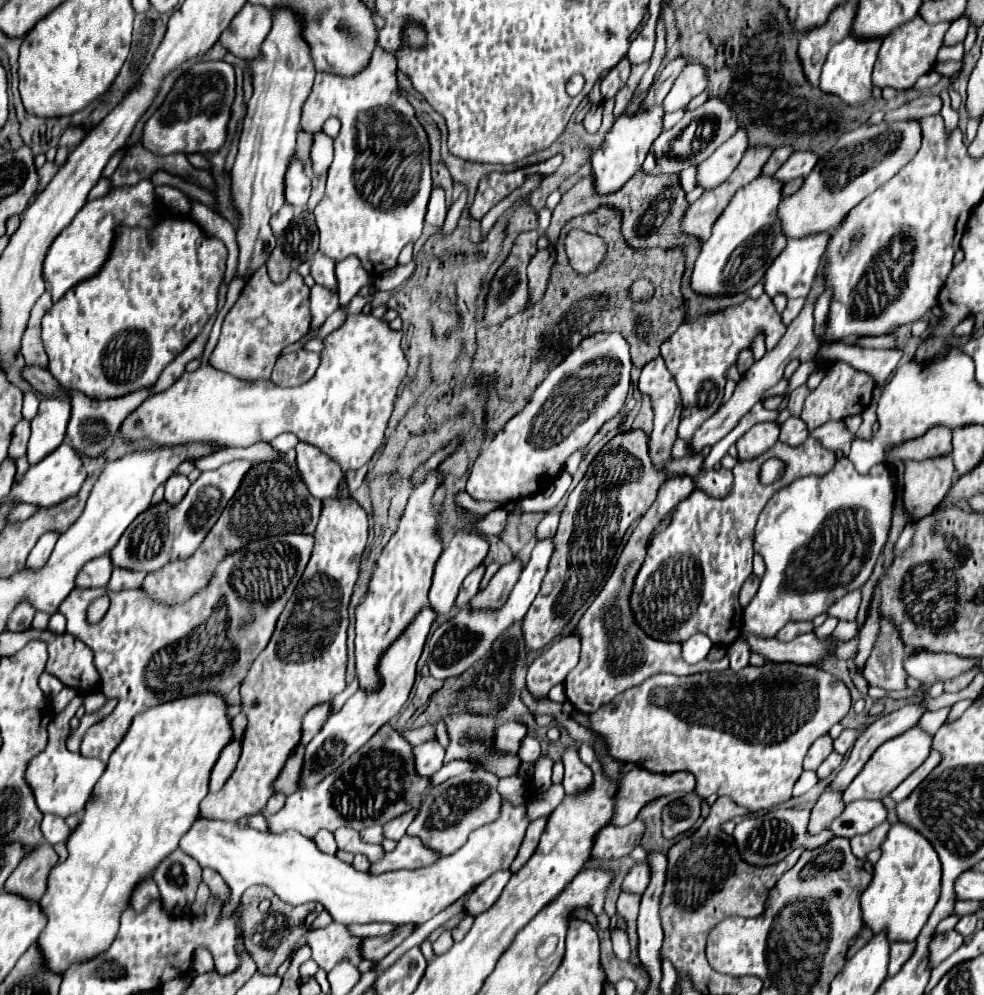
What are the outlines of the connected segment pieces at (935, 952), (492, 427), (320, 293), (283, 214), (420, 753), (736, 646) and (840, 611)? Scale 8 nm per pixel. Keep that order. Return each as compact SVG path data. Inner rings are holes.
M948 930L942 934L936 934L930 944L930 964L932 968L944 962L952 952L956 952L964 944L964 938L956 930Z
M598 206L590 214L572 218L562 228L562 234L554 246L556 262L552 266L544 296L534 306L520 310L502 324L478 330L474 372L494 376L494 382L488 386L486 404L488 438L492 438L494 432L498 432L512 416L516 416L528 404L536 386L584 338L596 332L620 332L634 352L636 368L642 368L660 354L660 344L668 336L672 336L682 324L682 306L686 316L686 304L680 292L680 280L684 274L686 252L682 248L632 248L622 238L620 228L622 212L610 206ZM572 228L596 234L604 238L608 246L602 264L586 276L578 274L568 264L564 252L564 238ZM638 278L648 278L654 284L654 296L646 302L634 302L630 298L630 286ZM642 316L650 318L650 332L646 336L636 334L636 322Z
M314 286L310 296L310 308L312 308L312 328L320 328L324 320L338 308L336 290L330 290L326 286Z
M284 204L284 206L272 216L270 226L276 238L284 234L284 230L290 226L292 218L294 218L294 208L288 206L288 204Z
M438 740L414 746L412 754L414 754L414 768L418 776L432 776L442 768L444 748L440 746Z
M736 640L734 644L728 646L728 658L730 658L730 670L740 672L744 666L748 666L748 644L744 644L744 640Z
M852 590L844 598L840 598L836 604L832 604L826 614L838 620L854 620L858 614L858 606L860 606L860 590Z

